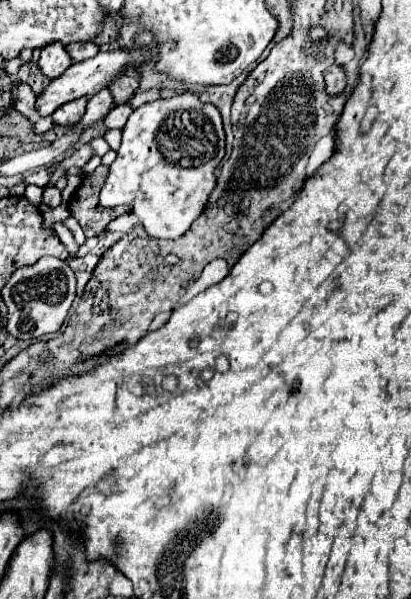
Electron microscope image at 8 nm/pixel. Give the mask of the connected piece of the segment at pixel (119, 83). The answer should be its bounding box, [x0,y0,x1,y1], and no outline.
[108,75,140,105]

